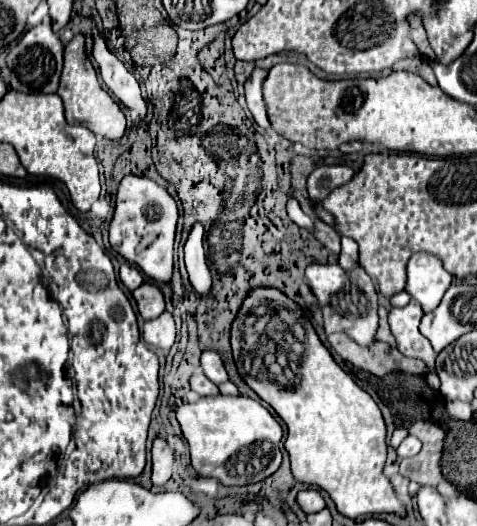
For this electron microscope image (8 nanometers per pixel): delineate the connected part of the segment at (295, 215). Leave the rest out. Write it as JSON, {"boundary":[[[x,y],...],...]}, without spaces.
{"boundary":[[[289,198],[289,202],[287,202],[287,210],[289,210],[289,218],[291,218],[299,228],[305,228],[305,230],[309,230],[309,232],[315,230],[313,218],[307,216],[307,214],[299,208],[299,204],[297,204],[295,198]]]}

